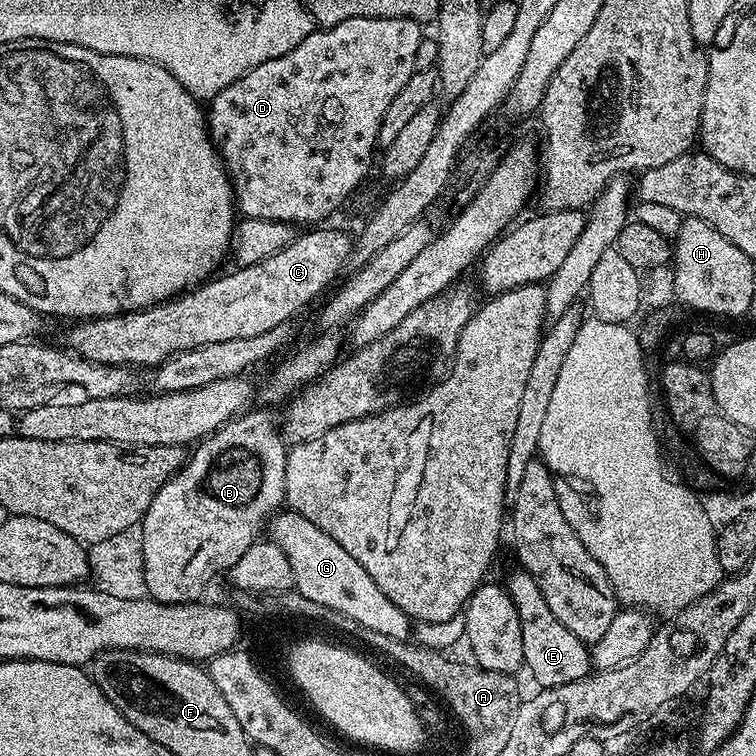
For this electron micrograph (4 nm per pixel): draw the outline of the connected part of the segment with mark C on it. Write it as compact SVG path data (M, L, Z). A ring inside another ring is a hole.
M316 226L311 230L301 231L290 242L290 246L278 250L278 254L270 254L270 258L262 258L262 262L237 267L237 272L228 272L225 276L217 275L187 292L180 293L179 296L149 308L142 308L139 312L120 312L116 316L81 319L73 323L76 325L65 334L63 347L90 362L122 364L151 370L182 350L194 350L210 342L227 342L230 338L254 338L254 334L266 334L266 330L274 330L274 326L291 321L291 316L322 291L339 274L344 263L349 263L354 247L353 237L324 227L328 226Z

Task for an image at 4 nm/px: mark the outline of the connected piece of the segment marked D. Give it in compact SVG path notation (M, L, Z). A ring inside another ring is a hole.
M355 16L338 22L332 28L321 28L320 31L302 38L294 50L286 50L278 58L270 58L270 62L262 62L262 66L254 66L242 78L238 78L226 90L213 96L206 108L208 131L213 144L218 146L218 151L228 170L228 179L232 181L232 190L236 194L236 207L241 217L266 218L274 222L286 222L293 226L316 226L327 218L331 212L336 212L348 200L348 195L359 186L368 172L368 167L373 167L374 157L378 152L376 139L378 130L382 126L382 118L386 118L386 109L390 102L394 102L394 94L406 86L412 73L416 71L414 53L418 50L418 42L422 39L421 25L415 20L407 18L366 18Z

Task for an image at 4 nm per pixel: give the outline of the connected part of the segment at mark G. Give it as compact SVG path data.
M281 510L271 517L270 539L286 554L290 562L290 570L294 581L294 588L301 592L303 597L310 598L319 605L328 606L339 614L348 615L360 623L363 627L376 630L379 634L386 634L389 638L407 641L408 624L410 618L382 590L366 570L356 561L352 555L346 554L330 534L322 534L314 522L302 518L302 514L291 510Z

